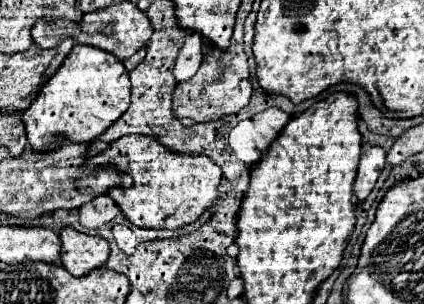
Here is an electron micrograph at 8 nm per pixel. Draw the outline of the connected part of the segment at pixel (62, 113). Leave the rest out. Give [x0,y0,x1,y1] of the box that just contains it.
[22,44,130,150]

